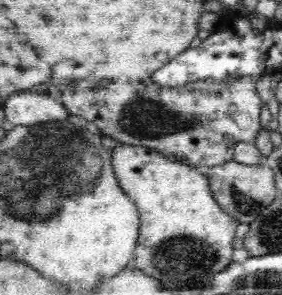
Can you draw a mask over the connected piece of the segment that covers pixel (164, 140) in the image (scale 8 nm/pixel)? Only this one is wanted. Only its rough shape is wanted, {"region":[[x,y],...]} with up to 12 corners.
{"region":[[258,76],[65,87],[102,135],[203,170],[260,132]]}

